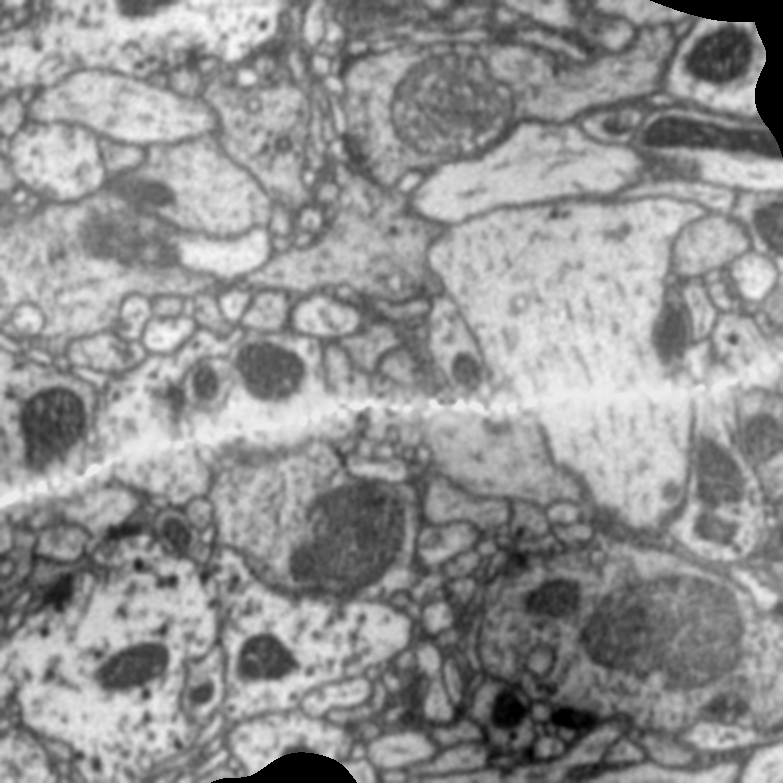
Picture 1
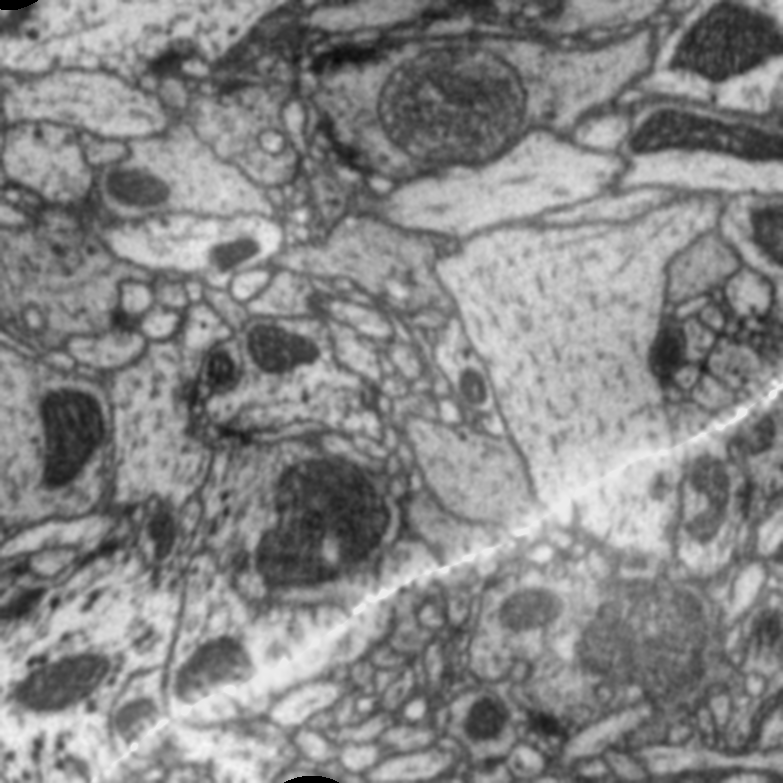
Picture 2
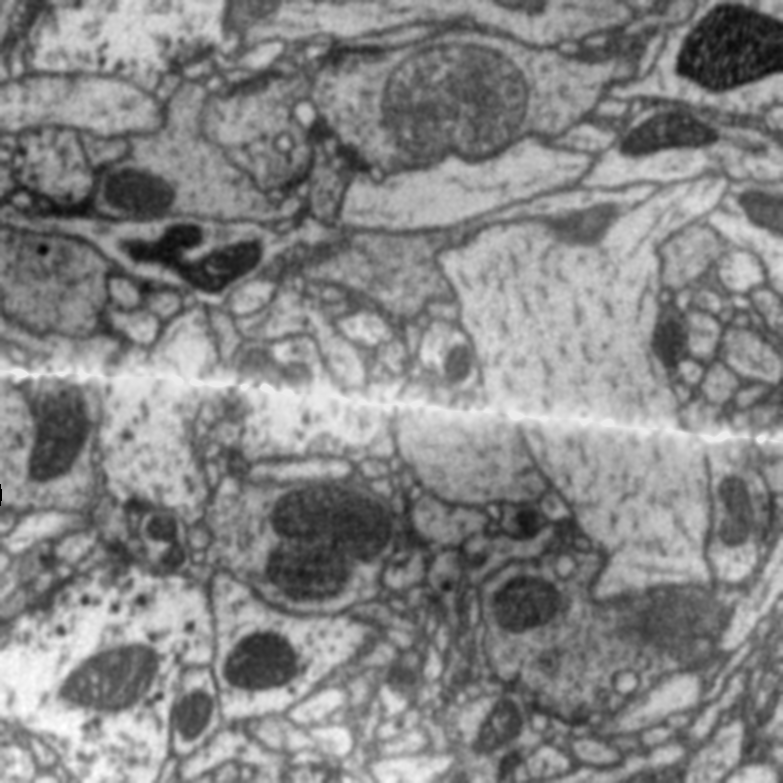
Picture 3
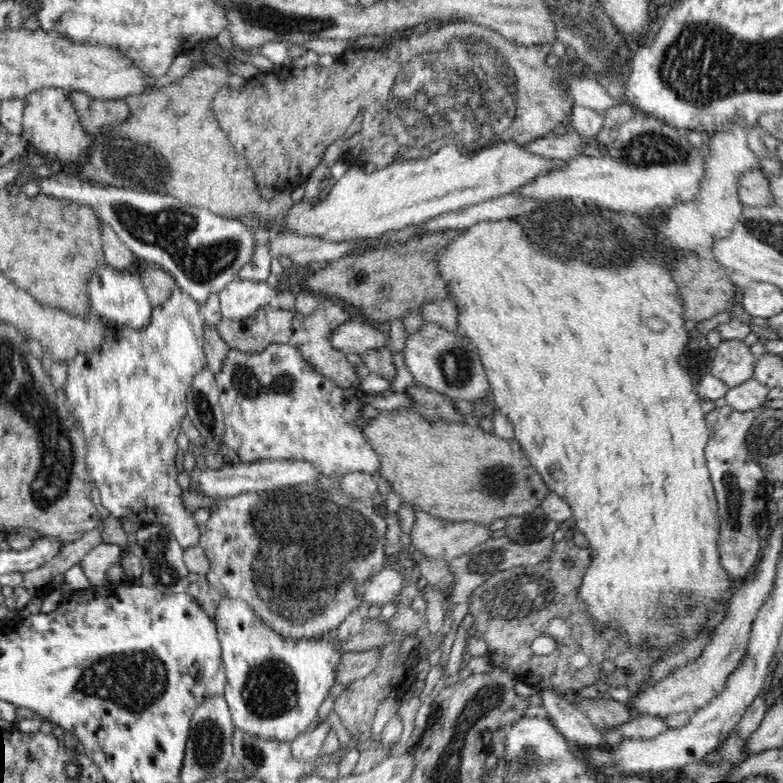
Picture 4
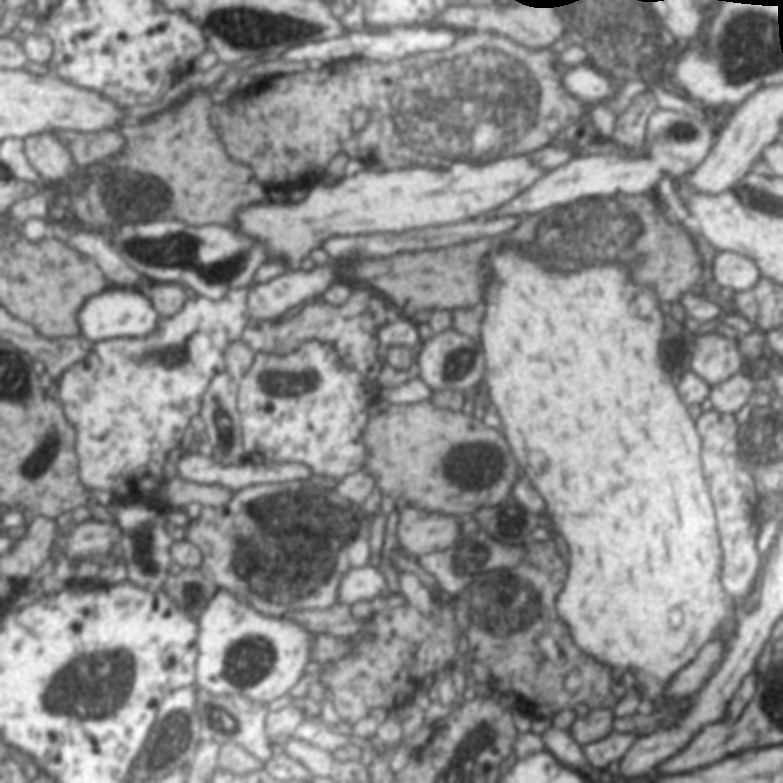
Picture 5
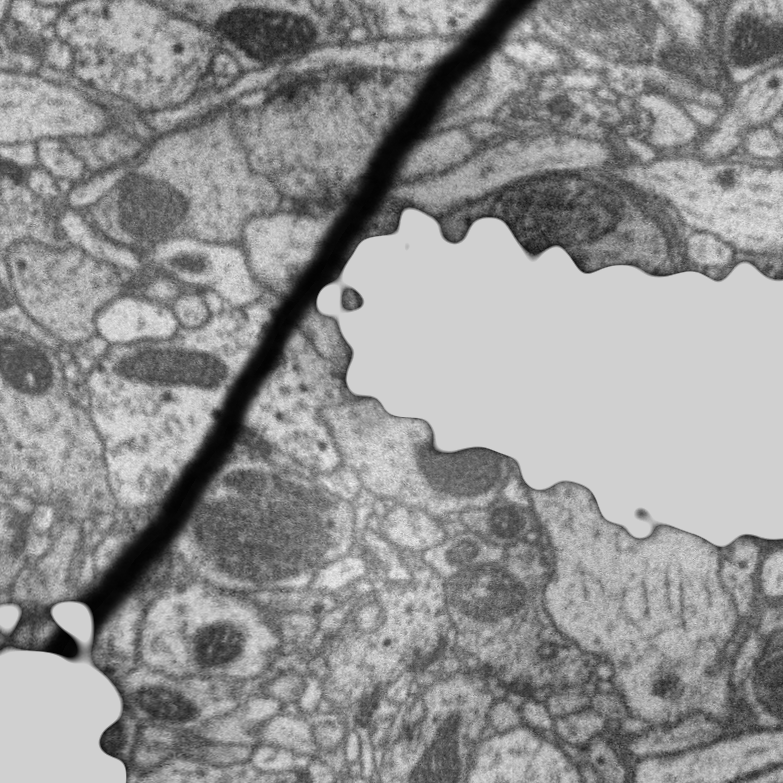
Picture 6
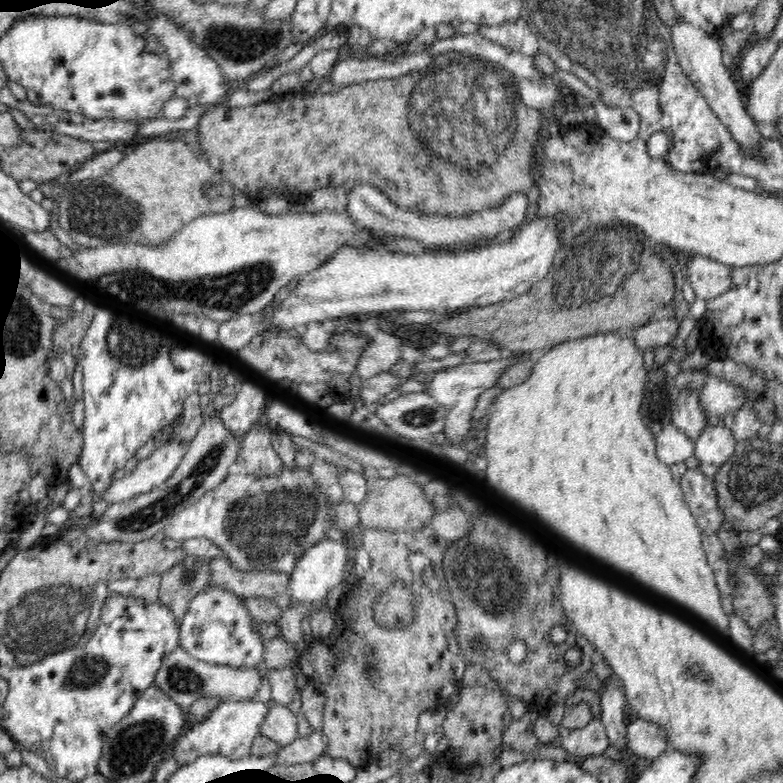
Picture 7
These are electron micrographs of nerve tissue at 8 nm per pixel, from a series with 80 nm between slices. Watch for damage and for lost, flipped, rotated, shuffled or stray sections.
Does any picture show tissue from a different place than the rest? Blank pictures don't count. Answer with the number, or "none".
none

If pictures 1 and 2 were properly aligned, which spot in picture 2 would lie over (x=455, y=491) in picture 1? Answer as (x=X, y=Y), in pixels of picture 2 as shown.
(x=449, y=507)

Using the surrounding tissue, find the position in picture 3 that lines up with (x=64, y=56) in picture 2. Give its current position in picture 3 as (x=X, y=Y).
(x=78, y=56)

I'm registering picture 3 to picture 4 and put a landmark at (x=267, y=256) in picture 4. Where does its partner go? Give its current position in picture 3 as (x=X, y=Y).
(x=283, y=251)

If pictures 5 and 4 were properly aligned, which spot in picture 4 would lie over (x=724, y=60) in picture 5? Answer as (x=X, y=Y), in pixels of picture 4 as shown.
(x=687, y=76)

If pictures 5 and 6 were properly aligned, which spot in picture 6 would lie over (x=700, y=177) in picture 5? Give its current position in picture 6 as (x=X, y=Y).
(x=685, y=162)

